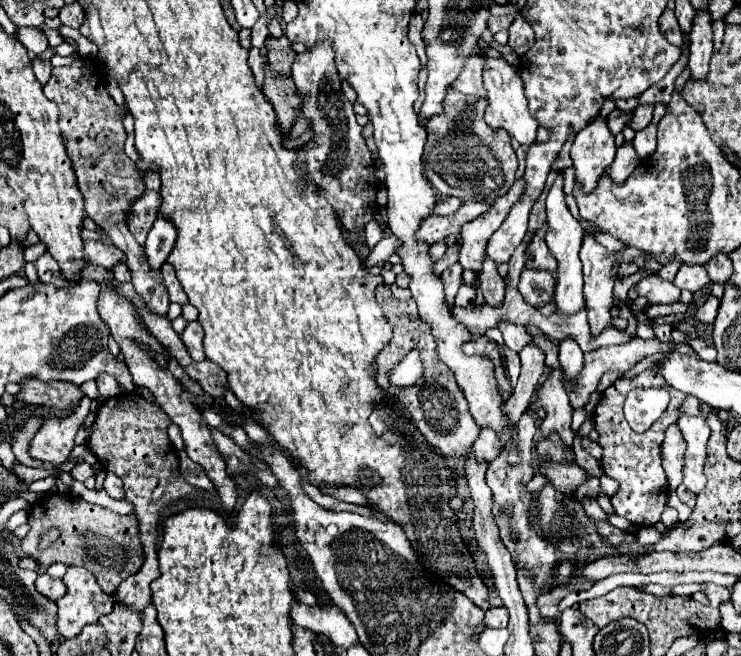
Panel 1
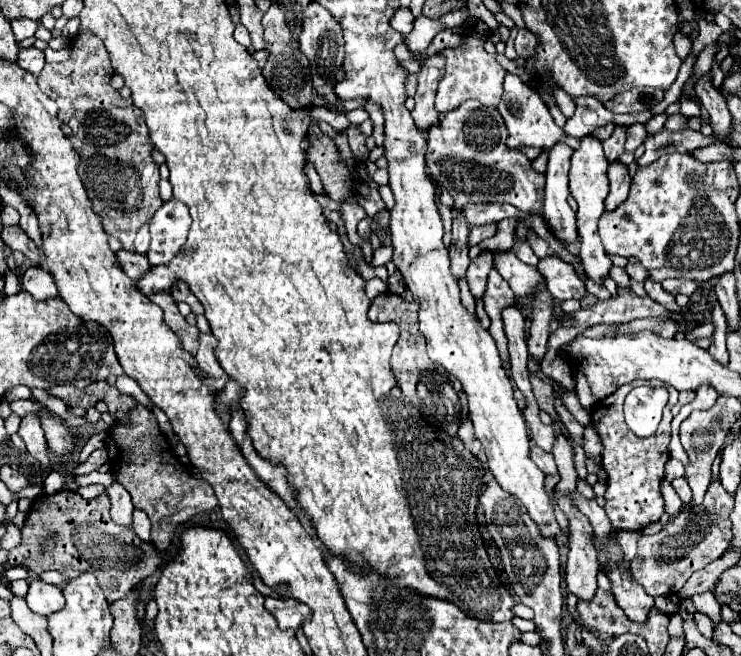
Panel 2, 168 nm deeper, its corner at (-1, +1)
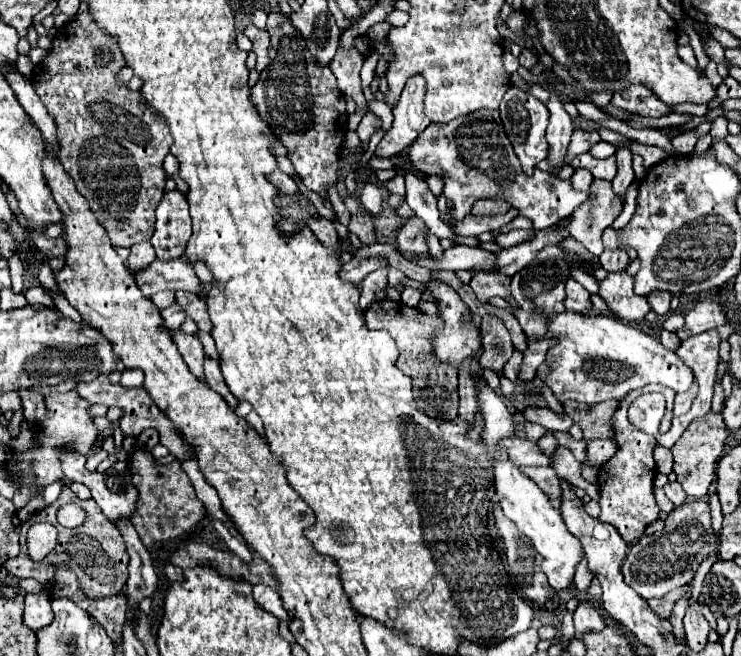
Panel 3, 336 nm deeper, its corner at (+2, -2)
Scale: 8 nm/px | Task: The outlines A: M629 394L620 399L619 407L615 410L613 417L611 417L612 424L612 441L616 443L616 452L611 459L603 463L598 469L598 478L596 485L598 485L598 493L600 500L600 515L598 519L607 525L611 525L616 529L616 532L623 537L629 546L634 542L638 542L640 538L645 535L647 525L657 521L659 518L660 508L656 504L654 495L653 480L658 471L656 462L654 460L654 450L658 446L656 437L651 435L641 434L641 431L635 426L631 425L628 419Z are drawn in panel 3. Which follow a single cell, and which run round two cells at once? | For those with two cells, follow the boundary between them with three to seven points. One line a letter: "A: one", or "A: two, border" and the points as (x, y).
A: one

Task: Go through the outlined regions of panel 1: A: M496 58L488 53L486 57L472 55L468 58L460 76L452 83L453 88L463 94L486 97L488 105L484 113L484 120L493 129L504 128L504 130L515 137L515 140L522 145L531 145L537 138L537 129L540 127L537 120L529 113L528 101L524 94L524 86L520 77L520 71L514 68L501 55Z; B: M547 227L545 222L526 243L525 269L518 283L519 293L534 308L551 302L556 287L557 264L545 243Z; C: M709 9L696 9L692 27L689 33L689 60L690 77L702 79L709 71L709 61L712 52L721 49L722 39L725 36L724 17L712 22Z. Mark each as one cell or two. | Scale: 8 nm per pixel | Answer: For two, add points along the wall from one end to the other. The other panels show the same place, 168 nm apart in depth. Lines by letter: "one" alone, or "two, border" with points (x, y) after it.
A: two, border (484, 57), (481, 76), (486, 96)
B: two, border (525, 269), (546, 269), (554, 276)
C: two, border (712, 22), (710, 26), (712, 28), (712, 49), (714, 51)

